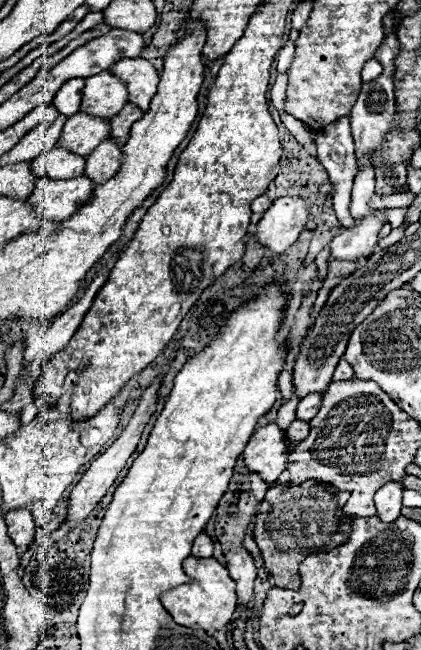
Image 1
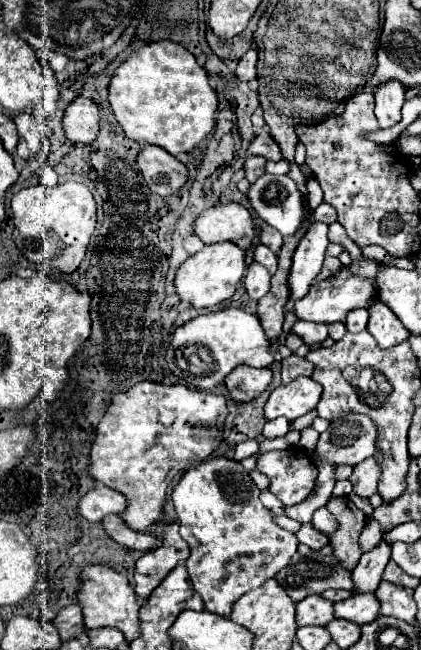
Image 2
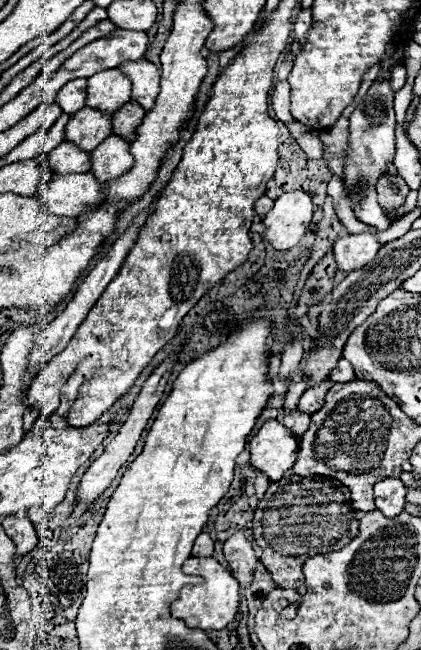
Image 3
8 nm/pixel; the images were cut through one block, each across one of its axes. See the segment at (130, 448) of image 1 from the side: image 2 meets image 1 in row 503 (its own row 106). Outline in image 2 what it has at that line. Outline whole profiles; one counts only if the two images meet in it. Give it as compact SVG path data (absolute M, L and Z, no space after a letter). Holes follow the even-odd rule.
M76 98L66 108L64 132L74 146L92 144L100 132L100 106L90 98Z

